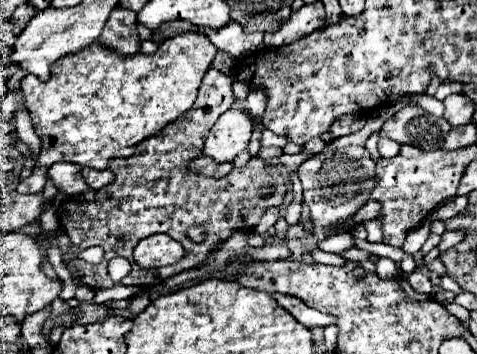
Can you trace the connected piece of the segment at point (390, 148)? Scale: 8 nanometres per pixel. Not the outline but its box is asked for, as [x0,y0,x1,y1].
[378,136,400,158]

